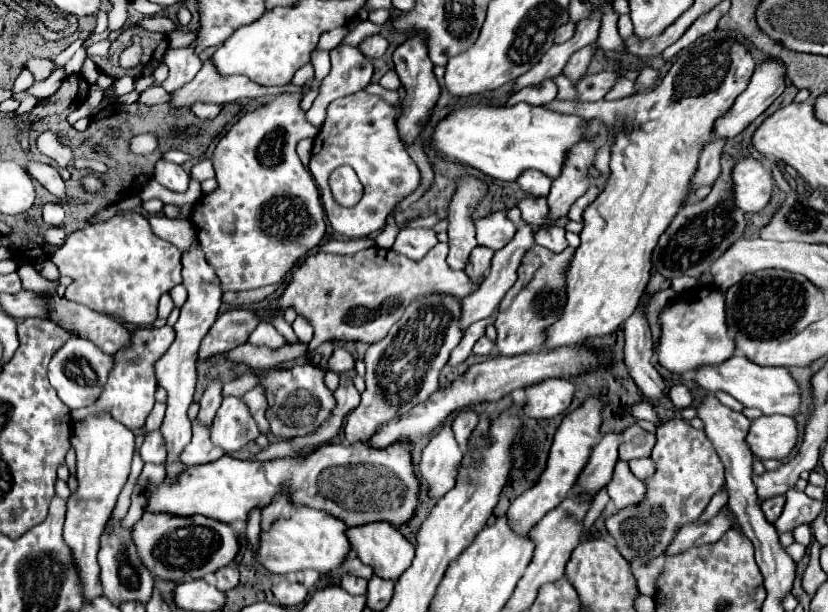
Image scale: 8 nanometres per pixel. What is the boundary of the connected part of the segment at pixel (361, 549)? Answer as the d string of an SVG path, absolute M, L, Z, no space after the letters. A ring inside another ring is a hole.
M387 522L349 528L347 536L357 558L369 564L373 574L383 580L399 580L415 556L415 548Z

